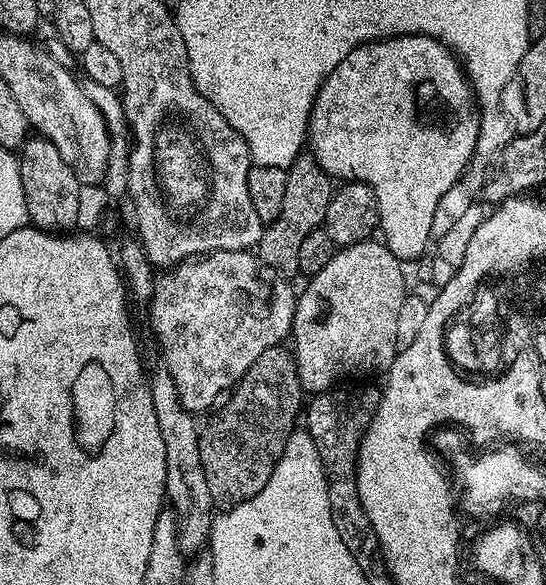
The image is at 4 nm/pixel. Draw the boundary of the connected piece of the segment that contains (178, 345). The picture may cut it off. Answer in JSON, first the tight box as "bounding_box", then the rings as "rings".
{"bounding_box":[147,249,298,415],"rings":[[[243,249],[239,251],[215,251],[196,259],[180,262],[156,278],[153,295],[147,302],[149,329],[153,332],[154,339],[157,340],[158,351],[161,352],[160,364],[171,375],[171,379],[175,379],[175,391],[179,391],[179,399],[189,413],[200,415],[204,409],[211,408],[210,410],[212,410],[222,400],[223,395],[228,394],[236,386],[242,375],[251,367],[251,363],[255,363],[255,359],[259,359],[259,355],[263,355],[263,351],[267,351],[273,345],[282,344],[293,332],[293,316],[295,315],[298,294],[295,289],[293,293],[293,289],[289,285],[273,285],[270,289],[265,289],[264,283],[257,278],[257,269],[259,270],[259,261],[252,252]]]}

